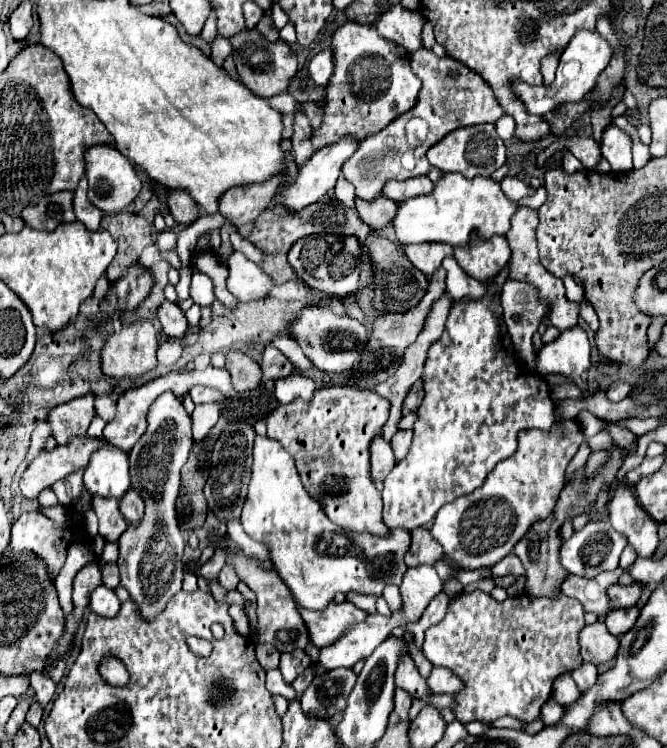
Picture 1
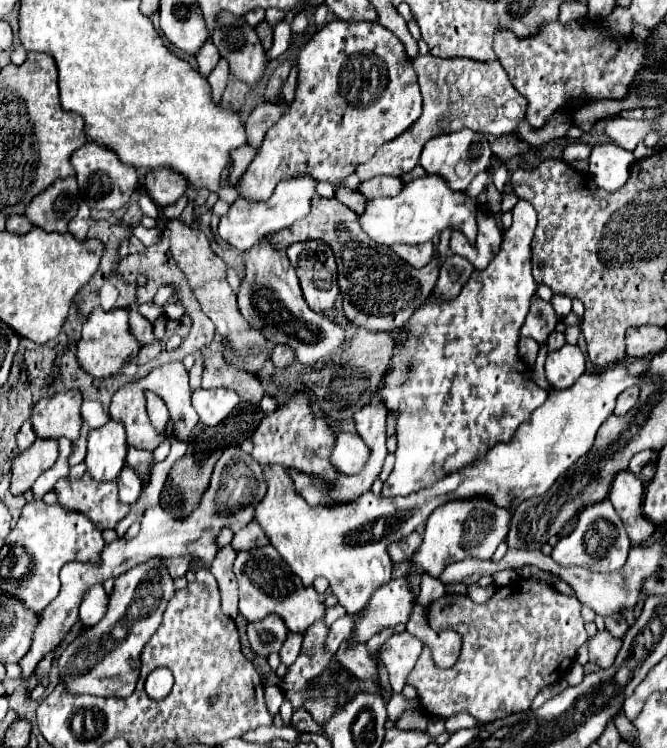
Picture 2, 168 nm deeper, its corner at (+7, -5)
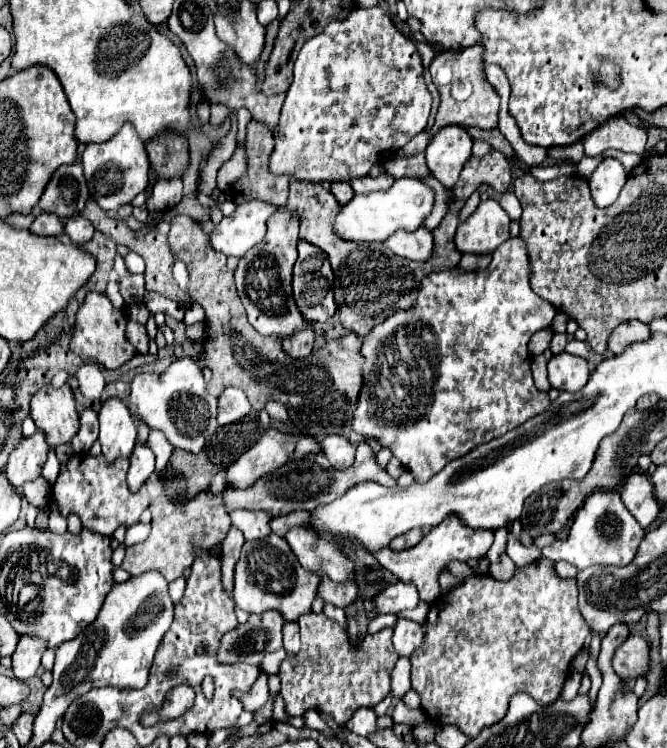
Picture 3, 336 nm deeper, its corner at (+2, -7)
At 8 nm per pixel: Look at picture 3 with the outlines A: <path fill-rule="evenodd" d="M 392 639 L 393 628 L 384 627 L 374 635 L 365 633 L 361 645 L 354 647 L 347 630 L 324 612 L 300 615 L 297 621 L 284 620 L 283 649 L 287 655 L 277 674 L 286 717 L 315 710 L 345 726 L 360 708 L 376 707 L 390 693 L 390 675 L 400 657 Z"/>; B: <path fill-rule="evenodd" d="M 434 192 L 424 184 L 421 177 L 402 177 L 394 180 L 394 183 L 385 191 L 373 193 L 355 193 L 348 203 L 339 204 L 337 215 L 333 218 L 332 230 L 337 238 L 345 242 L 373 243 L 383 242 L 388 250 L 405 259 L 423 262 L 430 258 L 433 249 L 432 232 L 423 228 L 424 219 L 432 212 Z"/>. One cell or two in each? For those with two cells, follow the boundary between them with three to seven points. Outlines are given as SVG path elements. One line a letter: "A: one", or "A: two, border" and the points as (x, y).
A: two, border (297, 621), (300, 633), (300, 647), (296, 652), (287, 653)
B: two, border (422, 228), (416, 227), (413, 230), (399, 228), (382, 241)

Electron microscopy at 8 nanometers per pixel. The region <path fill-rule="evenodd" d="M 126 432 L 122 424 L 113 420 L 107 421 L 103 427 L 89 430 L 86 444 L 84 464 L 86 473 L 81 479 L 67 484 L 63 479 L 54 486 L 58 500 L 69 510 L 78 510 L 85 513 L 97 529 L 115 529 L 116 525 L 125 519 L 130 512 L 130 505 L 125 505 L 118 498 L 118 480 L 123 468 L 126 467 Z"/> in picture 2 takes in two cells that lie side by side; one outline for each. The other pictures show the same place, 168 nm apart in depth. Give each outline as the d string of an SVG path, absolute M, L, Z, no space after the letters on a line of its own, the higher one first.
M113 420L103 427L89 430L84 464L86 473L95 482L118 480L126 467L126 432L122 424Z
M87 473L70 484L58 480L54 493L66 509L85 513L101 531L115 529L130 512L130 505L119 501L116 481L95 482Z

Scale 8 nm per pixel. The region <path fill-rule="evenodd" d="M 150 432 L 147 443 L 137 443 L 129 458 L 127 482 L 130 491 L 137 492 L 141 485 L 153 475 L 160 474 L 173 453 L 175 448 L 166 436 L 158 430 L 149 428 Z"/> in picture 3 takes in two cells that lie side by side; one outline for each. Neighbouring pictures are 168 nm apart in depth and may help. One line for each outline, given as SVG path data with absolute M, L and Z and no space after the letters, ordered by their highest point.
M149 428L148 431L150 435L147 439L147 445L154 452L155 475L158 475L167 468L175 447L168 442L168 439L162 432L152 428Z
M137 443L129 458L127 482L130 491L137 492L148 478L155 475L155 456L147 443Z

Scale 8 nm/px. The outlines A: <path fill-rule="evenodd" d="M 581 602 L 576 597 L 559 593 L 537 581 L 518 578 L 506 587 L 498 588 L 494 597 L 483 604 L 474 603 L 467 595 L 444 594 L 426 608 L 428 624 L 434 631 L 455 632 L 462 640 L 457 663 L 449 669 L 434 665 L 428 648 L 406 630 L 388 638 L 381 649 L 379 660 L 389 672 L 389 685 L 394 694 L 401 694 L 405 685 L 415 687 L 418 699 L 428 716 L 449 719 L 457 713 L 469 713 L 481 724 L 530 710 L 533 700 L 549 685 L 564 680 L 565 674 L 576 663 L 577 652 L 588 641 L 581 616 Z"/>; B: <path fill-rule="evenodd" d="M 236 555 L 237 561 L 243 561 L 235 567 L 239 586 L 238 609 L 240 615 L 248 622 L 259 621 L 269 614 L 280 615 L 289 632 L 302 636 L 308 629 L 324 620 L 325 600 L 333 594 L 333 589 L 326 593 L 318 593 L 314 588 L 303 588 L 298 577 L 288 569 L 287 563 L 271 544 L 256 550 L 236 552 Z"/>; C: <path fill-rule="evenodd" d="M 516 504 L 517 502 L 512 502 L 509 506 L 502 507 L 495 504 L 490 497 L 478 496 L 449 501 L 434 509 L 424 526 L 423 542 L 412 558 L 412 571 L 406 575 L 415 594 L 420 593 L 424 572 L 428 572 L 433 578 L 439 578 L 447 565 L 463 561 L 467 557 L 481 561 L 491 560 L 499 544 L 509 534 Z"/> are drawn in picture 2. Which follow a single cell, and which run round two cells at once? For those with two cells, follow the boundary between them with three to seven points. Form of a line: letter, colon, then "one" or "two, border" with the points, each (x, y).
A: two, border (423, 647), (414, 666), (408, 673), (408, 683)
B: one
C: one

